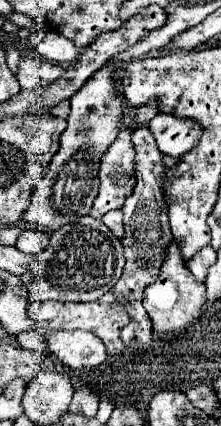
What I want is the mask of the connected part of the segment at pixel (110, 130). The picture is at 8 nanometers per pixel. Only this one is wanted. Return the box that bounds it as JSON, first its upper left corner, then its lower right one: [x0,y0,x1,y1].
[25,30,157,230]

